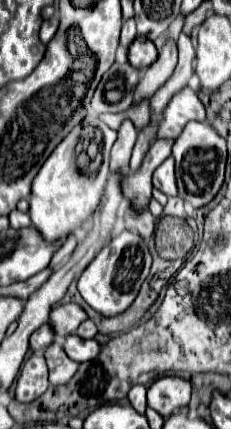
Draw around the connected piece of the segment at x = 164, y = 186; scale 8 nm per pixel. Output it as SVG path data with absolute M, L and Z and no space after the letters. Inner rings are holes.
M166 158L156 170L154 170L154 176L152 176L152 184L154 188L158 188L160 192L164 192L166 196L176 196L178 190L176 190L176 176L174 176L174 158Z

